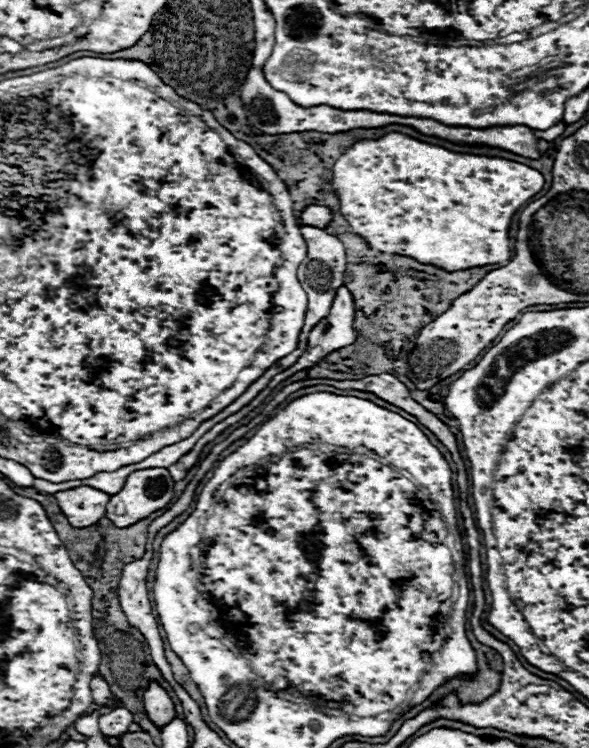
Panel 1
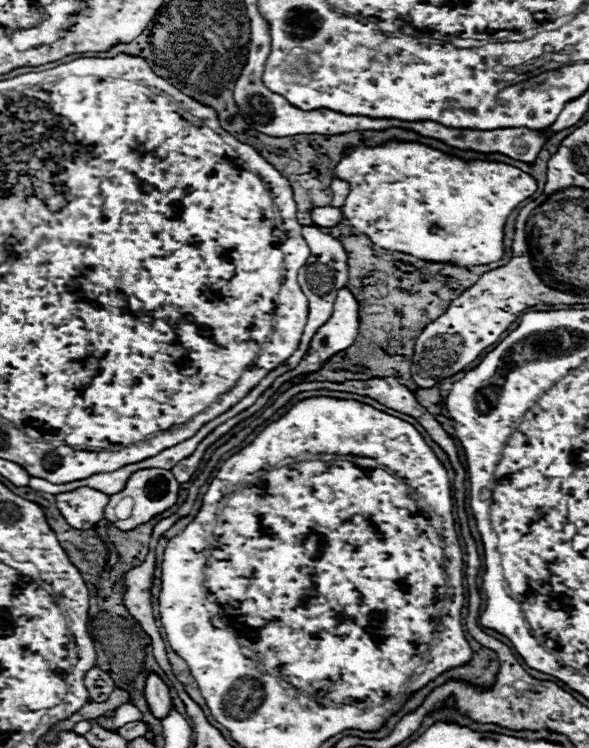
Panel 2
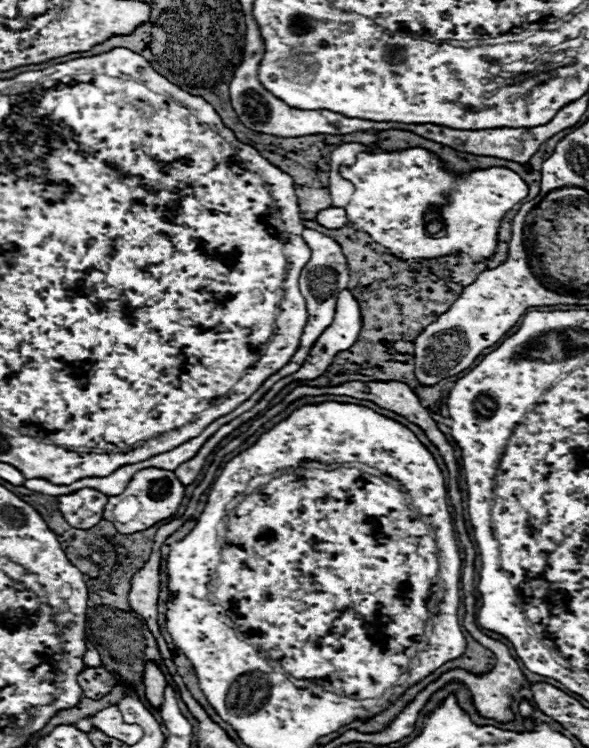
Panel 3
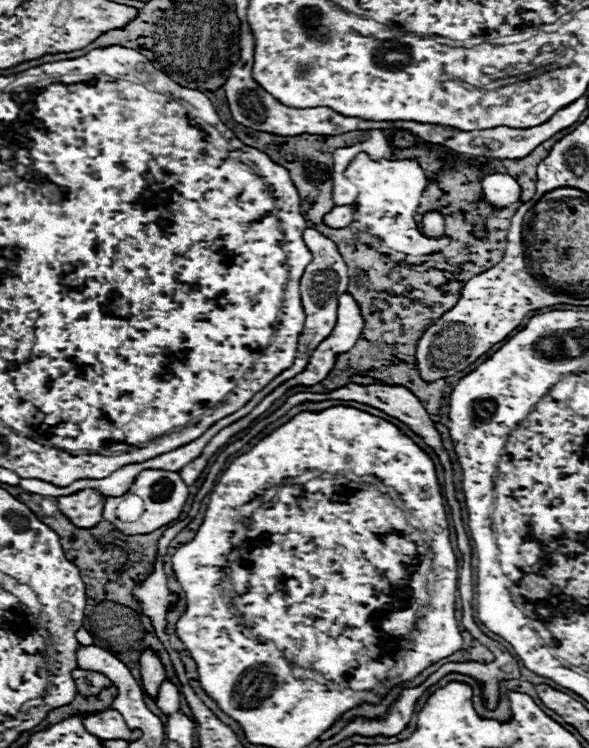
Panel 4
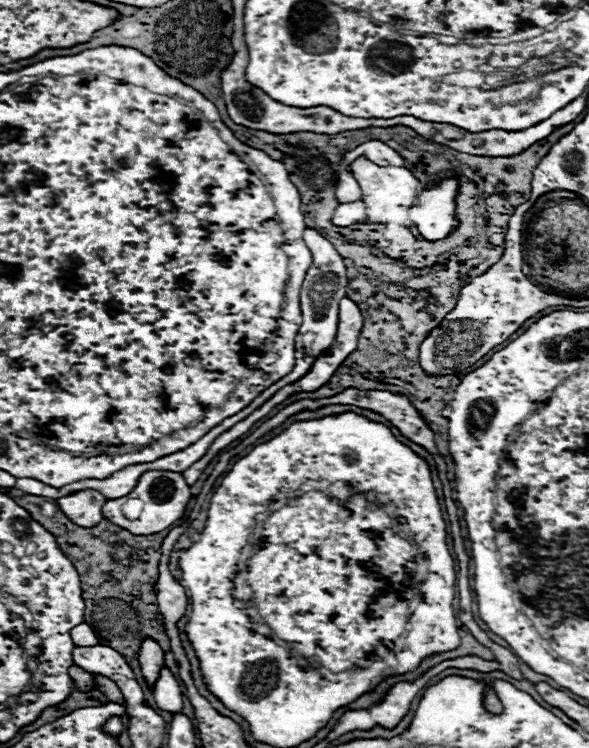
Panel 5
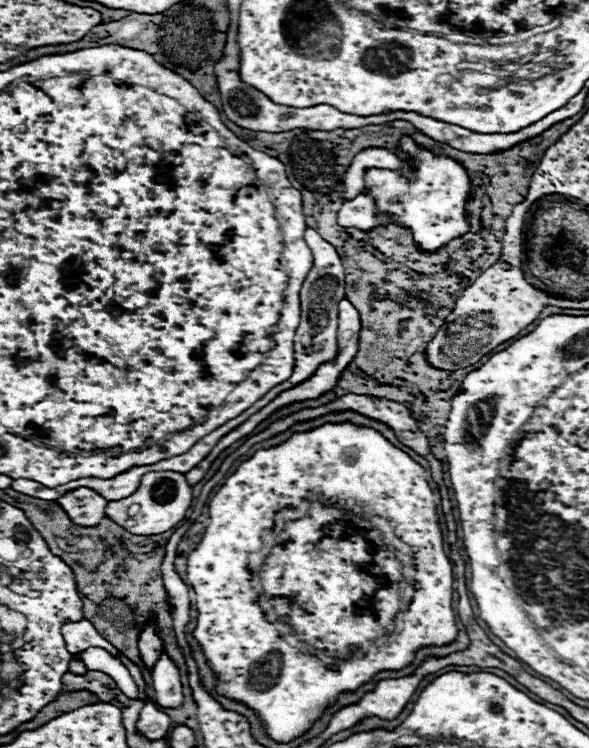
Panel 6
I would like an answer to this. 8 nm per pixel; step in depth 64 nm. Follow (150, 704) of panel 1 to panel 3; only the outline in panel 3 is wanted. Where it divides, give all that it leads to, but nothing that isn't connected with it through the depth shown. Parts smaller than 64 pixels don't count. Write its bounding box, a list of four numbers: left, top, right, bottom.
[144,662,168,710]

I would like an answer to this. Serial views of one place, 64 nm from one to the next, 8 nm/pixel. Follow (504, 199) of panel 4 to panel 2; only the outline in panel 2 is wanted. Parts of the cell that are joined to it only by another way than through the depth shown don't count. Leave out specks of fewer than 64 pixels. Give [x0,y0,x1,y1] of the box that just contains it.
[336,140,538,266]

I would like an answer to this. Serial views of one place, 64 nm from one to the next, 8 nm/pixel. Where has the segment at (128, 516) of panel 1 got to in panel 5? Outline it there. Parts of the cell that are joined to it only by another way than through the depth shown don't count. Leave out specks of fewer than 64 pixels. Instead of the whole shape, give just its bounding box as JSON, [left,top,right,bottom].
[102,472,190,536]

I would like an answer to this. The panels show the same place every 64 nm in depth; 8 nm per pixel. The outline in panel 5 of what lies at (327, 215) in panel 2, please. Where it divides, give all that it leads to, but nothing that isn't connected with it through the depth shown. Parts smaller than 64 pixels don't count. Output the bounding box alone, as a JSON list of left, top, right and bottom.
[332,200,366,226]

